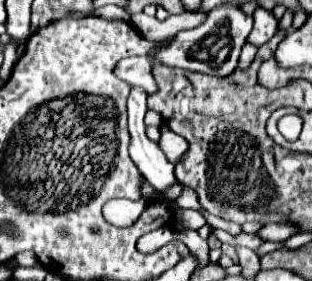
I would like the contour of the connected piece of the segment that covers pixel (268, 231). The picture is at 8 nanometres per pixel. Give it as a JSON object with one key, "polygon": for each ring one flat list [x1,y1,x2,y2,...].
{"polygon":[[270,224,270,226,264,226,256,232,262,240,266,242,280,242,280,240,286,240,290,236,296,234,296,226,290,226,290,224]]}

